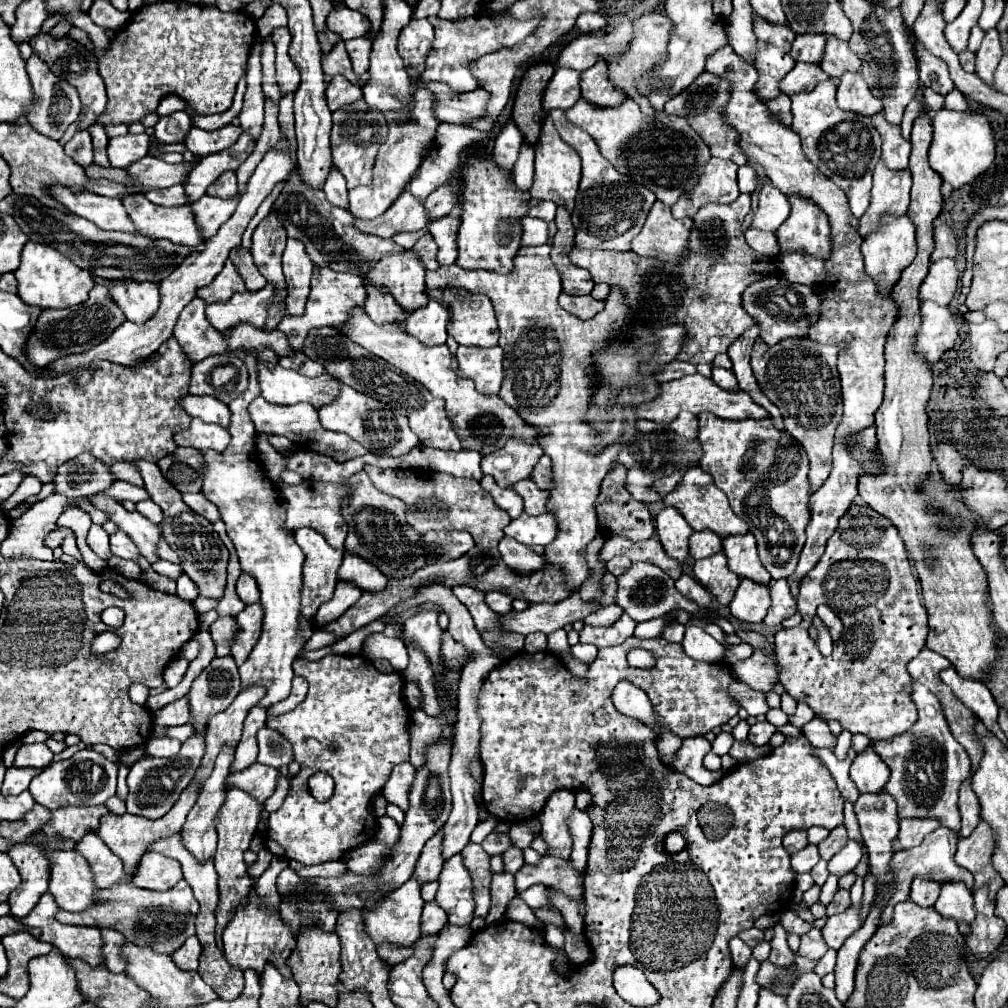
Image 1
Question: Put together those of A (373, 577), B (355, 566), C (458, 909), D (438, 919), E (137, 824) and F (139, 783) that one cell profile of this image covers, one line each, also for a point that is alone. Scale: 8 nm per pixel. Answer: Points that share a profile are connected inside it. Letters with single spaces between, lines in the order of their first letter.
A B
C
D
E
F

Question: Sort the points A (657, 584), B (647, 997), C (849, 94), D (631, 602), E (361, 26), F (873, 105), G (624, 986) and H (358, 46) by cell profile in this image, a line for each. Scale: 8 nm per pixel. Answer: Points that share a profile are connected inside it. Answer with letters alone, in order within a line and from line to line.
A D
B G
C F
E
H

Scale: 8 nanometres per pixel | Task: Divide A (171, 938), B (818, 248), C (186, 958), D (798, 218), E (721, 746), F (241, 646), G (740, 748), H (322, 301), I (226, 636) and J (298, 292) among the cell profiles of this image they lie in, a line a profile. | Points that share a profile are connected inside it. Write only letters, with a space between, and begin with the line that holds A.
A
B D
C
E
F
G
H
I
J

